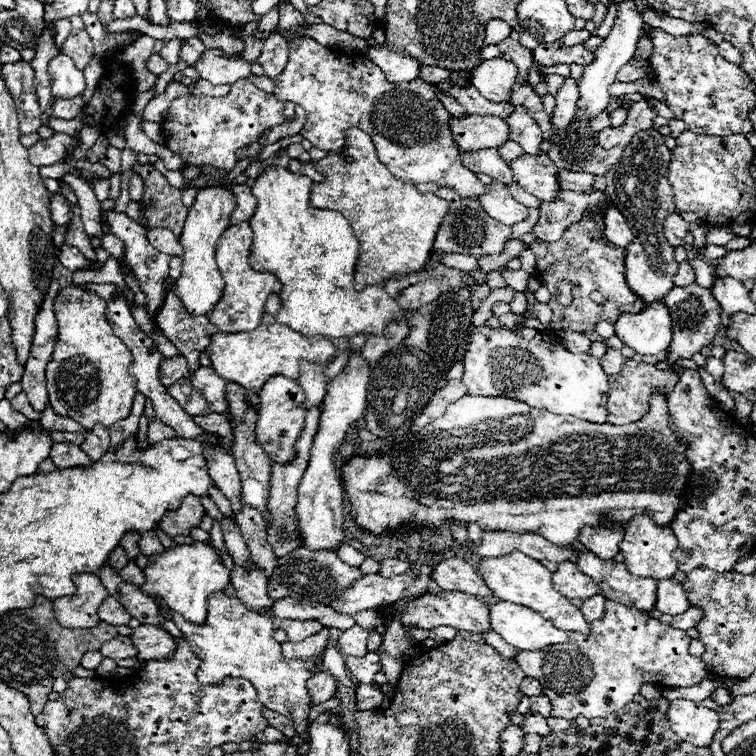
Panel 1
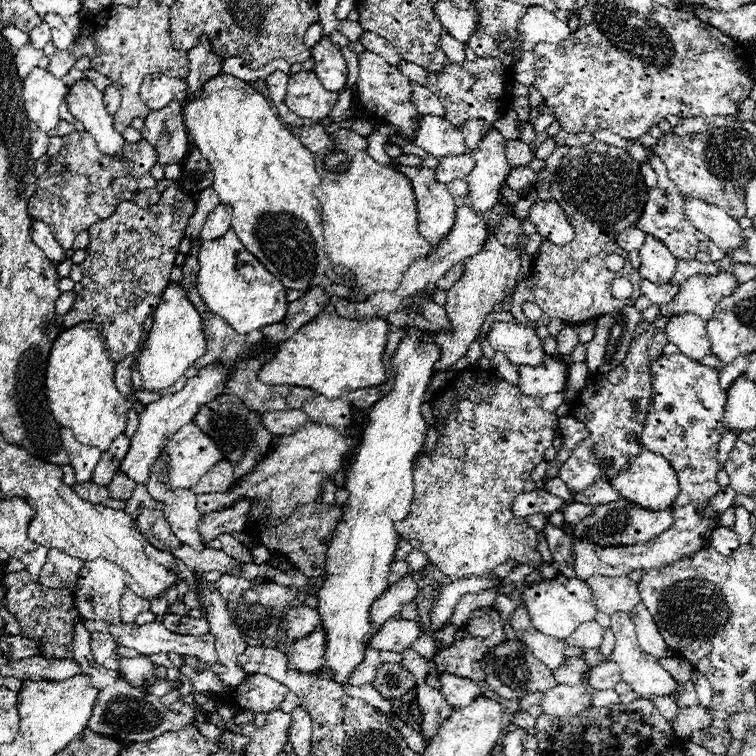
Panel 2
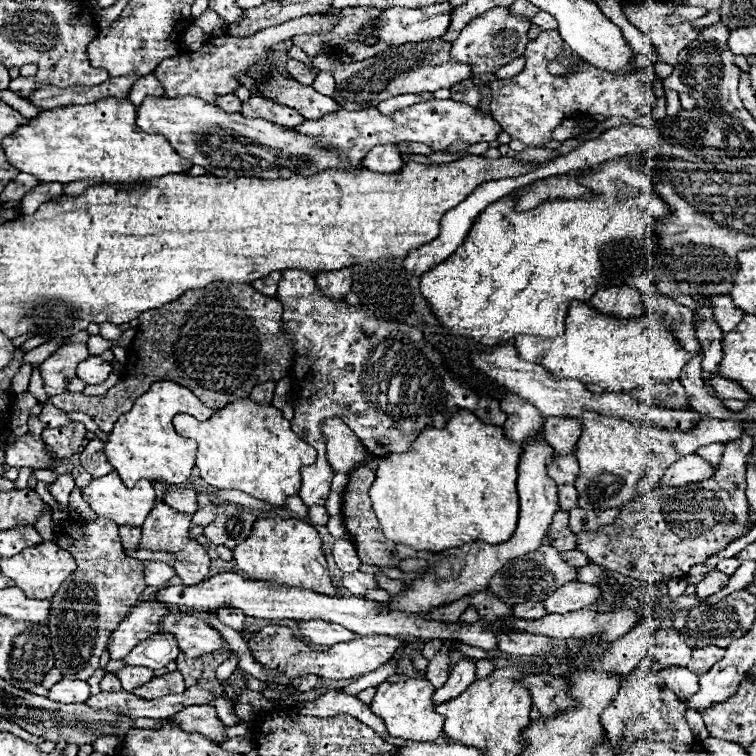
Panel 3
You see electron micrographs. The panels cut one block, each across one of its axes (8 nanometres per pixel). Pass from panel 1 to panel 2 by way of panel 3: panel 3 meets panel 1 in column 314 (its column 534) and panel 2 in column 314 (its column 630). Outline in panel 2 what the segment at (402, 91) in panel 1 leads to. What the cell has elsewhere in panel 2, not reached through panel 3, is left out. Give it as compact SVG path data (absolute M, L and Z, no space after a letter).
M310 70L290 74L286 106L300 118L326 118L338 100L336 92L324 90L318 76Z

